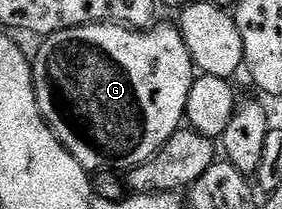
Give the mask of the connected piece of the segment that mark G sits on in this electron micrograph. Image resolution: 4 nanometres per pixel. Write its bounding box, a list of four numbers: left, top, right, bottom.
[32,22,198,172]

